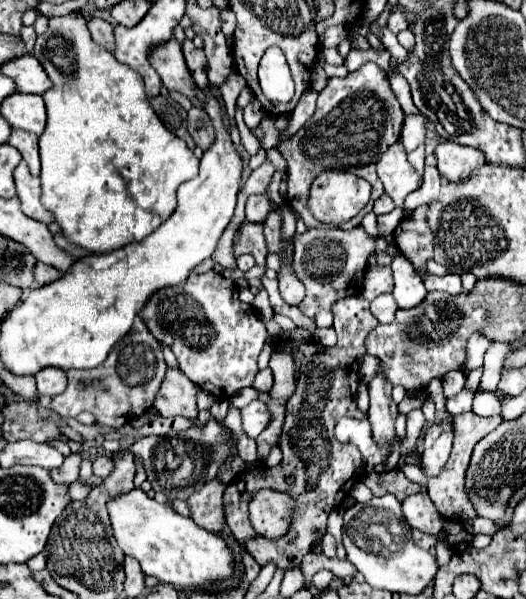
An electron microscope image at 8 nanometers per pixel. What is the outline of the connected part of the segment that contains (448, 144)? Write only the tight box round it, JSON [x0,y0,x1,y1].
[436,141,486,181]

